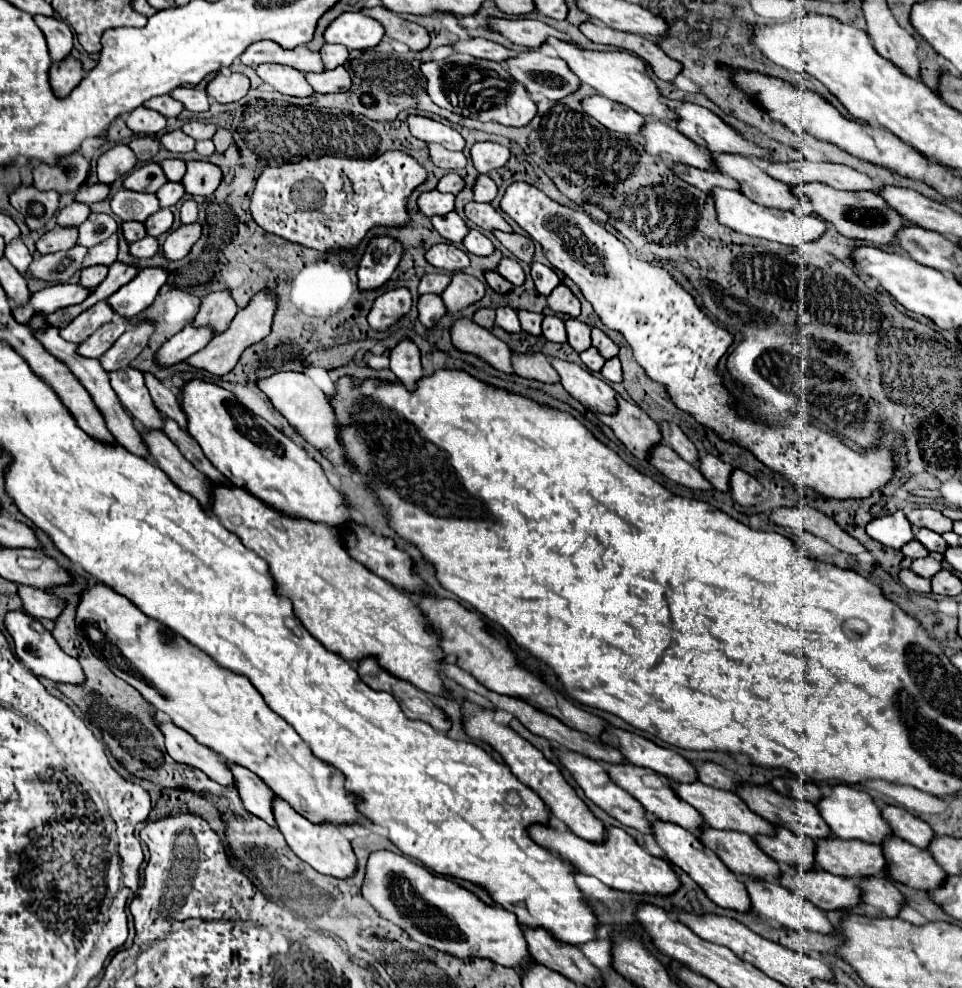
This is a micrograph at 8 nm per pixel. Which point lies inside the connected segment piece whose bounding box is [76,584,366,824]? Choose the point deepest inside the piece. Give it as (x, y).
(221, 709)

